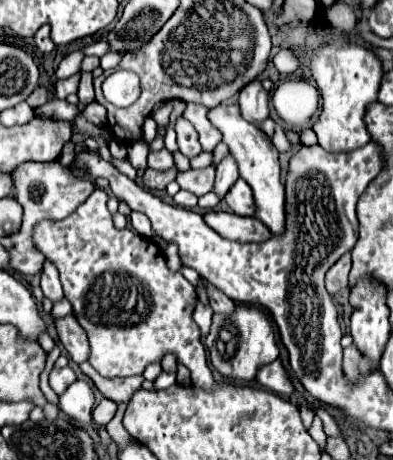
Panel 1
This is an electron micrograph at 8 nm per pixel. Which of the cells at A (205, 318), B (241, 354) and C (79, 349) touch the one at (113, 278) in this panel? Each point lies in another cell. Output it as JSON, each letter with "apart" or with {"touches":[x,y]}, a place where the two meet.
{"A":{"touches":[193,318]},"B":{"touches":[207,356]},"C":{"touches":[85,334]}}

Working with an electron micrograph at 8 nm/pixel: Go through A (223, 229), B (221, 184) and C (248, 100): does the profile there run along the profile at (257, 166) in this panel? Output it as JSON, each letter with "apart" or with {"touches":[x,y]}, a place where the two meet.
{"A":{"touches":[264,224]},"B":{"touches":[235,163]},"C":{"touches":[243,116]}}

